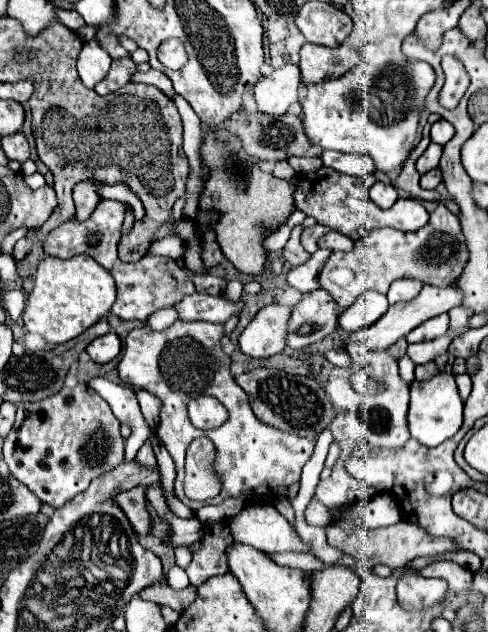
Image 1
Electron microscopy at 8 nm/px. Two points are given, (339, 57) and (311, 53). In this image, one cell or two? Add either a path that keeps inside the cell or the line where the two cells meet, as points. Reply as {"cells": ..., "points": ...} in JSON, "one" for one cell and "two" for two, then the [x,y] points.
{"cells":"one","points":[[324,57]]}

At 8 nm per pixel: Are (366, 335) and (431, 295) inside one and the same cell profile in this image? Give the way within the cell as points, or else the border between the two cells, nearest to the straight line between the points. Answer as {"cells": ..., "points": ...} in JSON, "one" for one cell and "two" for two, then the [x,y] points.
{"cells":"one","points":[[398,322]]}

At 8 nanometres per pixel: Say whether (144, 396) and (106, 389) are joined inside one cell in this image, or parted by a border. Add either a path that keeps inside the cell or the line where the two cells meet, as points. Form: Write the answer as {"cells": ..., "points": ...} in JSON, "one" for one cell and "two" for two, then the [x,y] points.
{"cells":"two","points":[[135,389],[135,395],[137,396],[141,412],[152,433]]}

